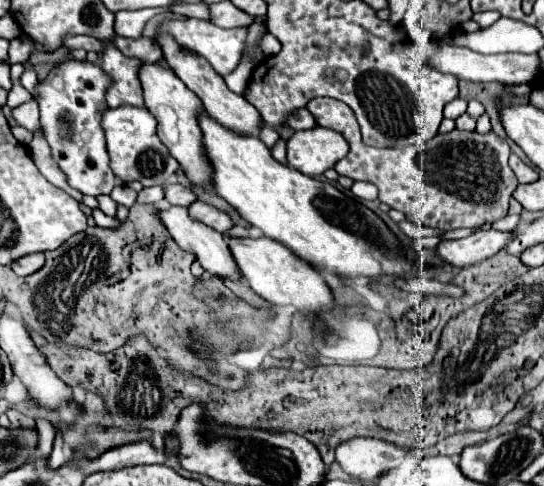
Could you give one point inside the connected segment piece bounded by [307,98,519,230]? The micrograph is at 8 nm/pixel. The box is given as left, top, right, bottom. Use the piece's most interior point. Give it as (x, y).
(468, 165)

